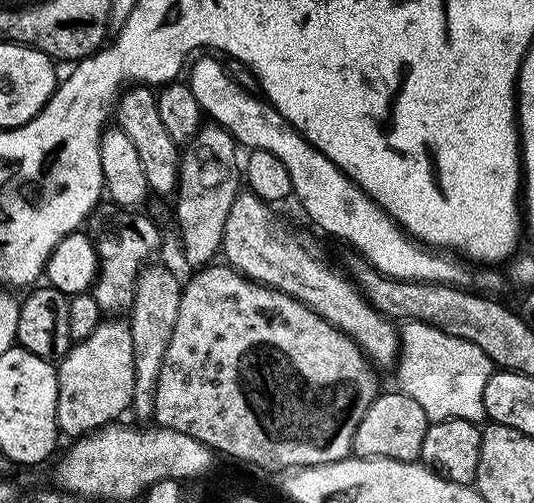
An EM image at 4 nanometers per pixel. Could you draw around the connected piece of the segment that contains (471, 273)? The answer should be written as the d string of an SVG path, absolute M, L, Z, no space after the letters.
M209 57L213 58L201 58L187 70L187 84L191 92L195 92L195 100L199 100L202 115L227 131L238 147L246 151L271 152L271 156L276 156L291 175L292 197L297 198L302 212L323 233L354 246L360 257L389 278L404 282L438 282L444 286L472 288L477 292L497 292L493 290L499 289L503 283L500 269L478 268L452 253L430 248L409 237L386 210L379 208L379 204L362 192L356 182L327 160L327 156L312 146L270 102L241 87L226 70L226 63L217 59L220 57Z

